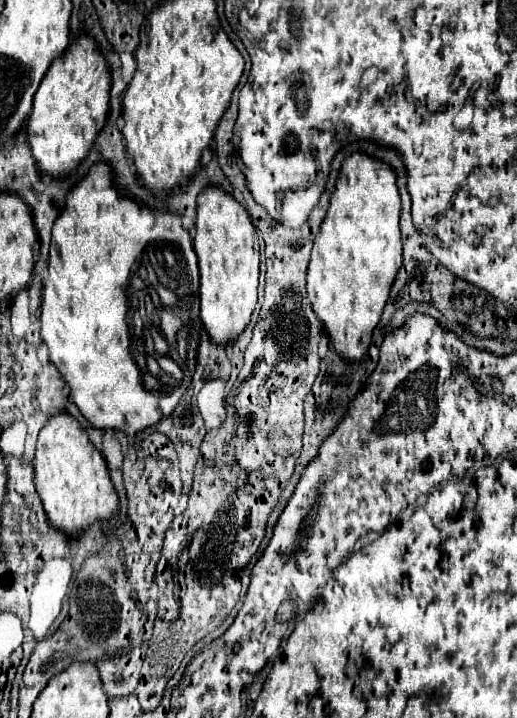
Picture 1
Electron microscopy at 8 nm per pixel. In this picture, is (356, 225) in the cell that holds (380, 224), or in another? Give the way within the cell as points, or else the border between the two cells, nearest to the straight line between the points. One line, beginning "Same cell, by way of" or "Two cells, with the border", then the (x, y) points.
Same cell, by way of (369, 225)

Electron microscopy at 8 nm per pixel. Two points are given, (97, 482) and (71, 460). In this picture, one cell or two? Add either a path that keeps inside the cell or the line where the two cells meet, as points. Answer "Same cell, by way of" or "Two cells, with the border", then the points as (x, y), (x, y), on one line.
Same cell, by way of (77, 479)

